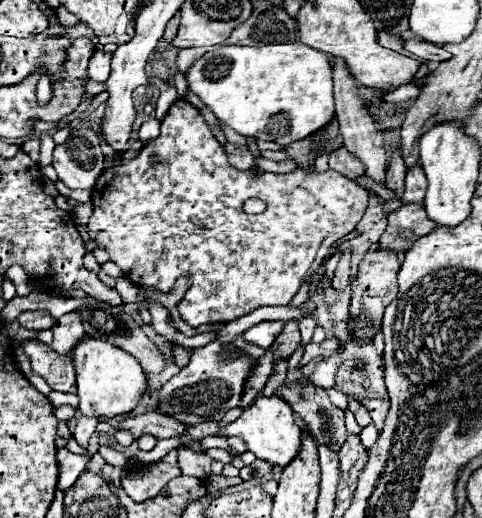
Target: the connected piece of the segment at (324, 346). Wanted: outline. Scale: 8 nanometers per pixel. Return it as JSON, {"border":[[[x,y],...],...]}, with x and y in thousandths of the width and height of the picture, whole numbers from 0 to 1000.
{"border":[[[676,653],[668,664],[647,664],[643,660],[639,672],[631,676],[631,687],[622,695],[622,707],[639,703],[656,687],[689,687],[693,680],[701,680],[701,672],[705,672],[705,660],[697,653]]]}

